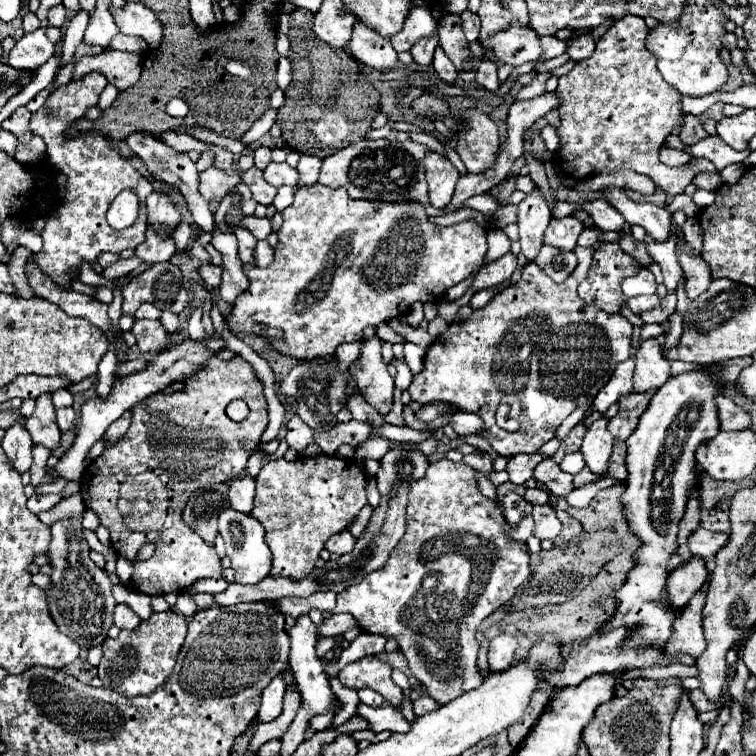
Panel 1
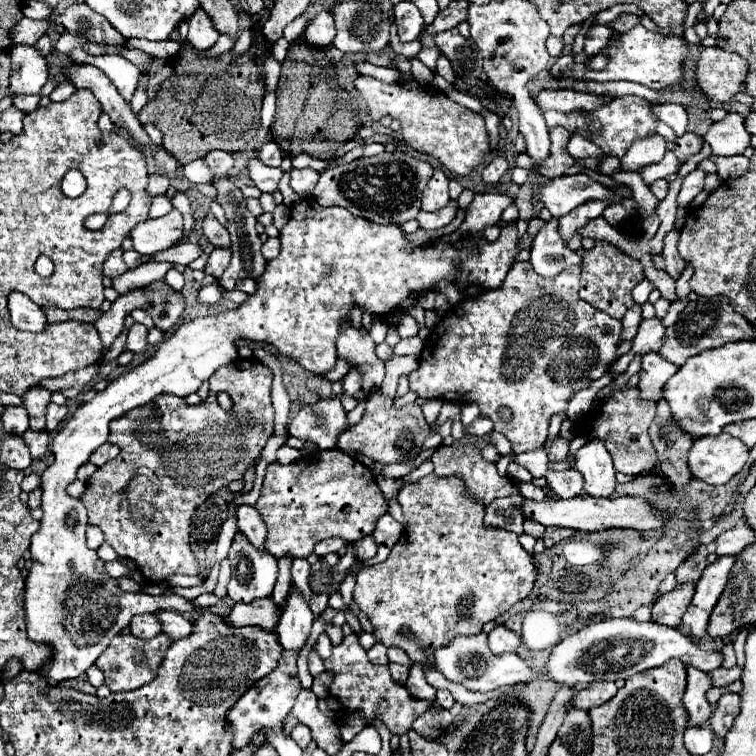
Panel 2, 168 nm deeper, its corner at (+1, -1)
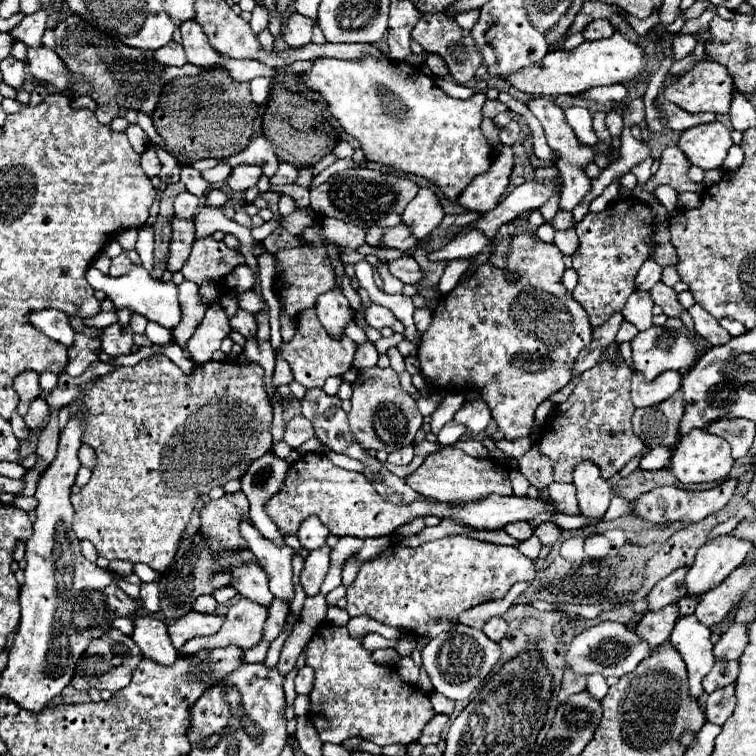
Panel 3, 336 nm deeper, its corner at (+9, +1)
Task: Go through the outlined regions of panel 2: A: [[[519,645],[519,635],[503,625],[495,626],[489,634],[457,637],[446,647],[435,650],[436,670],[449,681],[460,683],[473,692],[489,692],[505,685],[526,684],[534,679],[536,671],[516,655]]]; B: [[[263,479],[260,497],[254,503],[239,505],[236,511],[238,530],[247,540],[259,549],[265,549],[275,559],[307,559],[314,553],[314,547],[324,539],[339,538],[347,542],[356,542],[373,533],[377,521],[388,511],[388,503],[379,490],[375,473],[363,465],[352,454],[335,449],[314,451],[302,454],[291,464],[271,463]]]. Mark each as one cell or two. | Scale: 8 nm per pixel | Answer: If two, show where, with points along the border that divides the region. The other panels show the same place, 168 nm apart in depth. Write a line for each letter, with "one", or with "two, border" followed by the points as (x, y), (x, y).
A: two, border (488, 634), (487, 646), (492, 654), (515, 653)
B: two, border (254, 505), (266, 527), (266, 535), (263, 540), (265, 548)

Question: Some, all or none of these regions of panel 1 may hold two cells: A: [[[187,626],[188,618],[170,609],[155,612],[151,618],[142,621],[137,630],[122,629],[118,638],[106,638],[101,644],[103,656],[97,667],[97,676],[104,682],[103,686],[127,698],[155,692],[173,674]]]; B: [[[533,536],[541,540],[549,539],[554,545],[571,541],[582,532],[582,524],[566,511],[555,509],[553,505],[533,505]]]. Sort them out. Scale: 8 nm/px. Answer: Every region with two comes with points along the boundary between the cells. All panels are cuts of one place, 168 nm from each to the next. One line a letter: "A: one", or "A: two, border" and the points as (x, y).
A: one
B: two, border (555, 509), (554, 513), (561, 527), (553, 541)

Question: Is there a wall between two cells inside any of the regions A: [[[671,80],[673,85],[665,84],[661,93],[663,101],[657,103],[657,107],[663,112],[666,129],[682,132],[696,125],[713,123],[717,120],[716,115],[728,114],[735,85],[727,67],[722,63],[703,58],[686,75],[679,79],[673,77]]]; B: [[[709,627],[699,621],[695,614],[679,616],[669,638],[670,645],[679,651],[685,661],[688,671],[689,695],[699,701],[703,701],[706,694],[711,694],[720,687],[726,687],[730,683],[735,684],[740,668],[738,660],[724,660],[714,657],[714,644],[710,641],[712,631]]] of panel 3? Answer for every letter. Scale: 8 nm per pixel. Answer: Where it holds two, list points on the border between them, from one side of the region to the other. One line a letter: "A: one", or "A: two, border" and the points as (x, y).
A: two, border (663, 100), (666, 99), (688, 112), (709, 111), (715, 115)
B: two, border (716, 659), (701, 681), (705, 694)

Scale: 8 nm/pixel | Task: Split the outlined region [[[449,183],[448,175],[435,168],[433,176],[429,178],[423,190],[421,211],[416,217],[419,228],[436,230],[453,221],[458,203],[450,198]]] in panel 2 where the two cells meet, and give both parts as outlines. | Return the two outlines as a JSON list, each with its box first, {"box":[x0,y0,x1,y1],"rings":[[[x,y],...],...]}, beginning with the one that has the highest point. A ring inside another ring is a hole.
[{"box":[421,168,450,212],"rings":[[[439,168],[434,169],[433,176],[423,190],[421,210],[433,212],[446,207],[450,200],[450,178]]]},{"box":[416,198,457,230],"rings":[[[450,198],[446,207],[443,207],[442,209],[433,212],[421,210],[416,217],[419,222],[419,228],[425,230],[440,229],[444,225],[447,225],[453,221],[453,218],[456,216],[455,213],[457,213],[457,209],[457,200]]]}]

